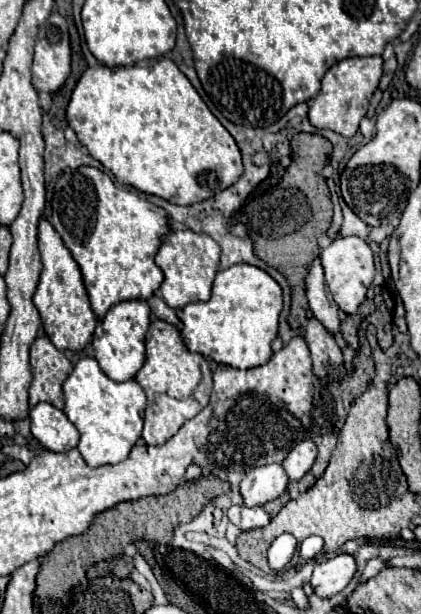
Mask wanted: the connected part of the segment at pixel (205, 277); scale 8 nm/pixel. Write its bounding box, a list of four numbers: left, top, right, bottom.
[154,227,220,309]

